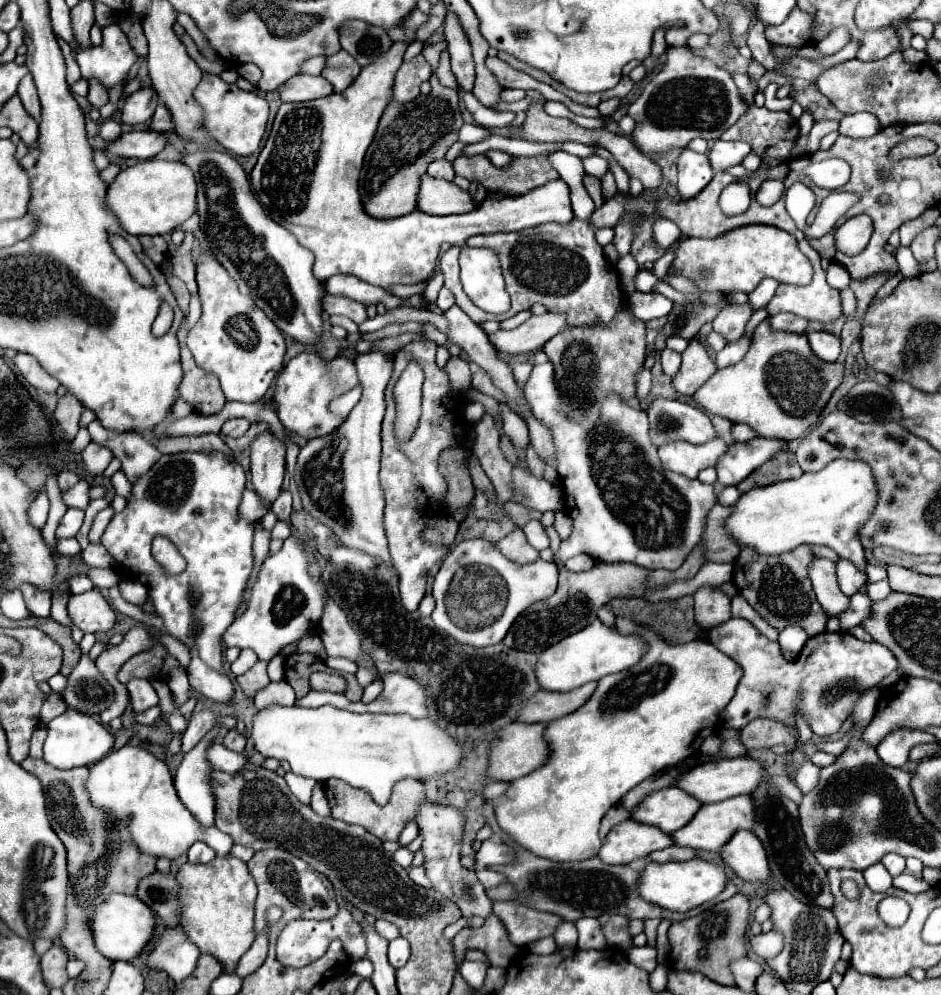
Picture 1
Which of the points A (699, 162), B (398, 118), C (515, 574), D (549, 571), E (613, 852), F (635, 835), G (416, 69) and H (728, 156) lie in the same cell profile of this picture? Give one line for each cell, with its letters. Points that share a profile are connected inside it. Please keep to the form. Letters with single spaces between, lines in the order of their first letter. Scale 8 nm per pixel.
A
B
C D
E F
G
H

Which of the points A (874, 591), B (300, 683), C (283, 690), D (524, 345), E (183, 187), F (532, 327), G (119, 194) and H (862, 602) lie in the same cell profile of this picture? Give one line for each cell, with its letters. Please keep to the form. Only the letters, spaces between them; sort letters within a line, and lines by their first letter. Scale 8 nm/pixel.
A
B
C
D F
E G
H

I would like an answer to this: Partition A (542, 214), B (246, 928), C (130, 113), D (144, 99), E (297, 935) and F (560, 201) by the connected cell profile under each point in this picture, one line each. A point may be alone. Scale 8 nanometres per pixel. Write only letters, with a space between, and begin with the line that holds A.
A F
B
C D
E

